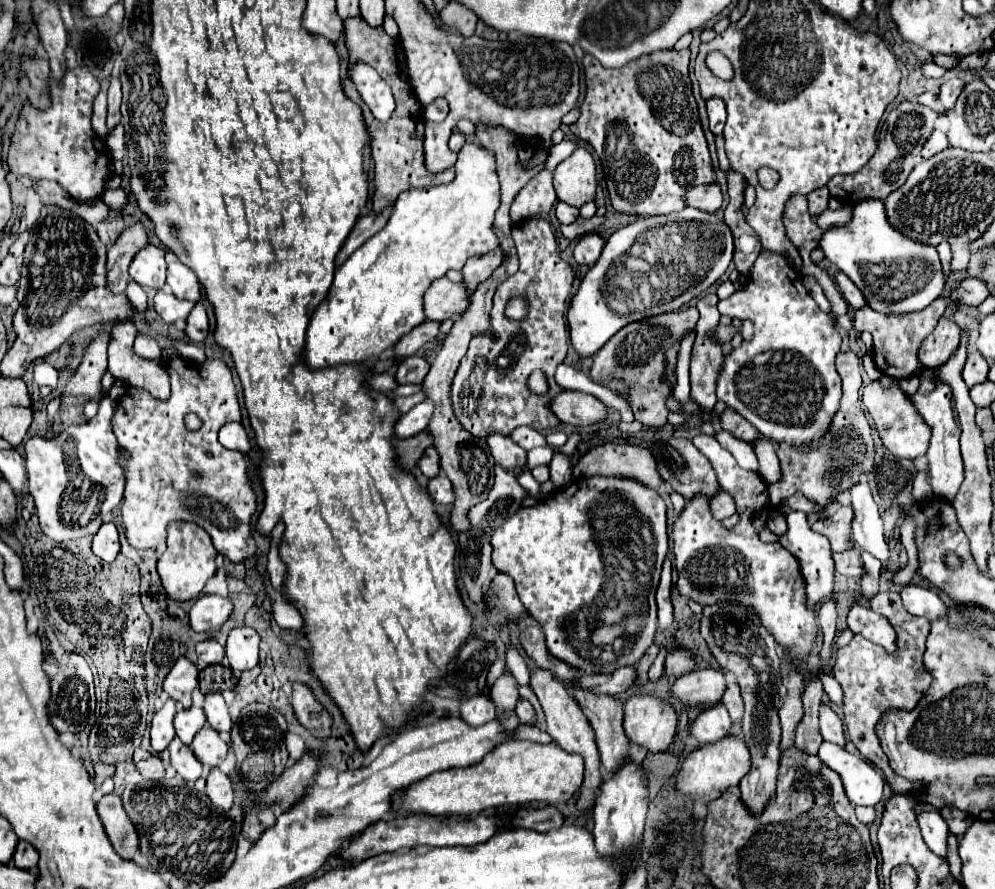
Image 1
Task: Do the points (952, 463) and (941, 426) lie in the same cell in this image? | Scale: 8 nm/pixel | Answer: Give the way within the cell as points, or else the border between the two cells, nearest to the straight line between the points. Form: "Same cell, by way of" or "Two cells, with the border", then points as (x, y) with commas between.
Same cell, by way of (944, 469), (939, 449)

